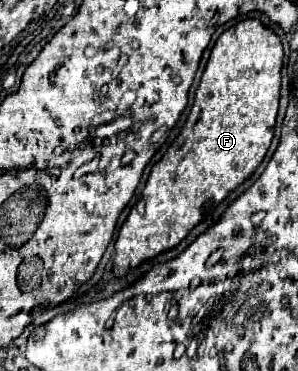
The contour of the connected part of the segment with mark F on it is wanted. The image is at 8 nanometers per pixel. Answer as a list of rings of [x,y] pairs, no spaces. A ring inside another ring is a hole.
[[[244,19],[218,37],[184,131],[152,167],[146,181],[144,213],[132,209],[120,227],[112,257],[116,275],[176,247],[202,221],[202,207],[208,199],[220,203],[262,163],[274,137],[282,63],[282,41],[260,19]]]

